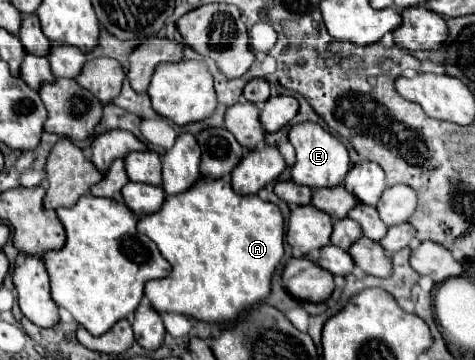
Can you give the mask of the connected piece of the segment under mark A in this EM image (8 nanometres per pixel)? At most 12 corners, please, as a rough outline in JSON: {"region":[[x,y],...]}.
{"region":[[225,178],[137,230],[173,266],[159,314],[235,322],[265,302],[283,214]]}

